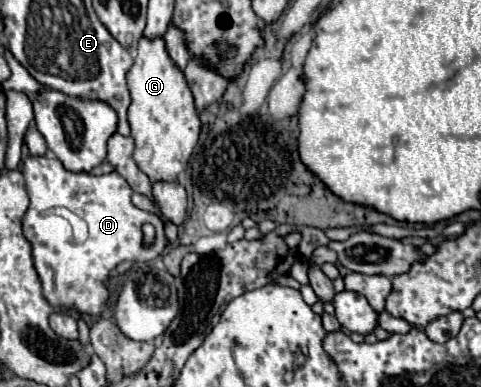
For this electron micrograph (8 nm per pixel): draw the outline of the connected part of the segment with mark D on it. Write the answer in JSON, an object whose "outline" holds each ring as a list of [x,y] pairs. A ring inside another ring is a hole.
{"outline":[[[28,157],[22,163],[22,173],[30,197],[30,207],[22,219],[24,237],[32,245],[32,261],[42,283],[42,295],[52,309],[76,311],[78,315],[92,317],[100,315],[110,297],[106,279],[114,267],[124,261],[152,261],[166,249],[168,239],[162,219],[156,213],[152,215],[132,205],[132,189],[116,171],[96,177],[72,173],[64,169],[58,159]],[[58,207],[66,207],[86,221],[88,237],[84,241],[74,237],[68,221],[52,215]],[[142,223],[152,223],[156,227],[156,241],[150,247],[142,247]]]}

